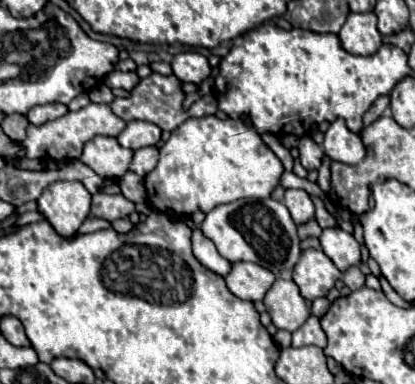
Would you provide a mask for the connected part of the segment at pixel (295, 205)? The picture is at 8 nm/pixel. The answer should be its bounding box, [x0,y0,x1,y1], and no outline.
[283,189,315,225]

